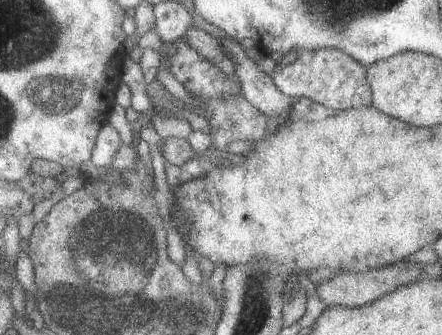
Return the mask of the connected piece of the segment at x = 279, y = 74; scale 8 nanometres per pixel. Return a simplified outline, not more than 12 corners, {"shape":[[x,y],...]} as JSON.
{"shape":[[333,48],[276,65],[285,95],[336,110],[372,105],[368,67]]}

